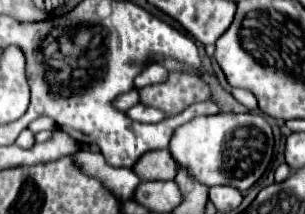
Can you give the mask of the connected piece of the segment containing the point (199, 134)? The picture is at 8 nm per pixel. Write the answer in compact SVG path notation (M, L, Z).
M218 113L210 117L194 117L180 125L170 139L168 151L184 167L192 179L206 187L230 185L238 191L250 189L266 171L274 149L272 129L258 113Z

